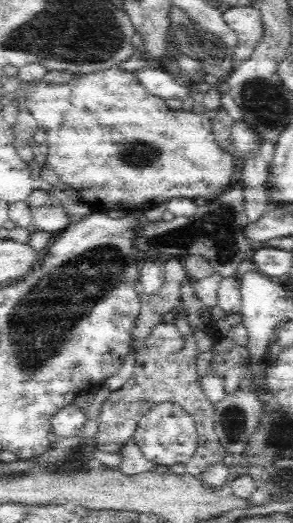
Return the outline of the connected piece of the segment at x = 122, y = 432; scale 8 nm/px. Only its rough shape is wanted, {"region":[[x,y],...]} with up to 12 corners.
{"region":[[155,324],[130,379],[109,392],[96,450],[119,454],[141,418],[171,403],[191,415],[200,475],[222,461],[193,337]]}

